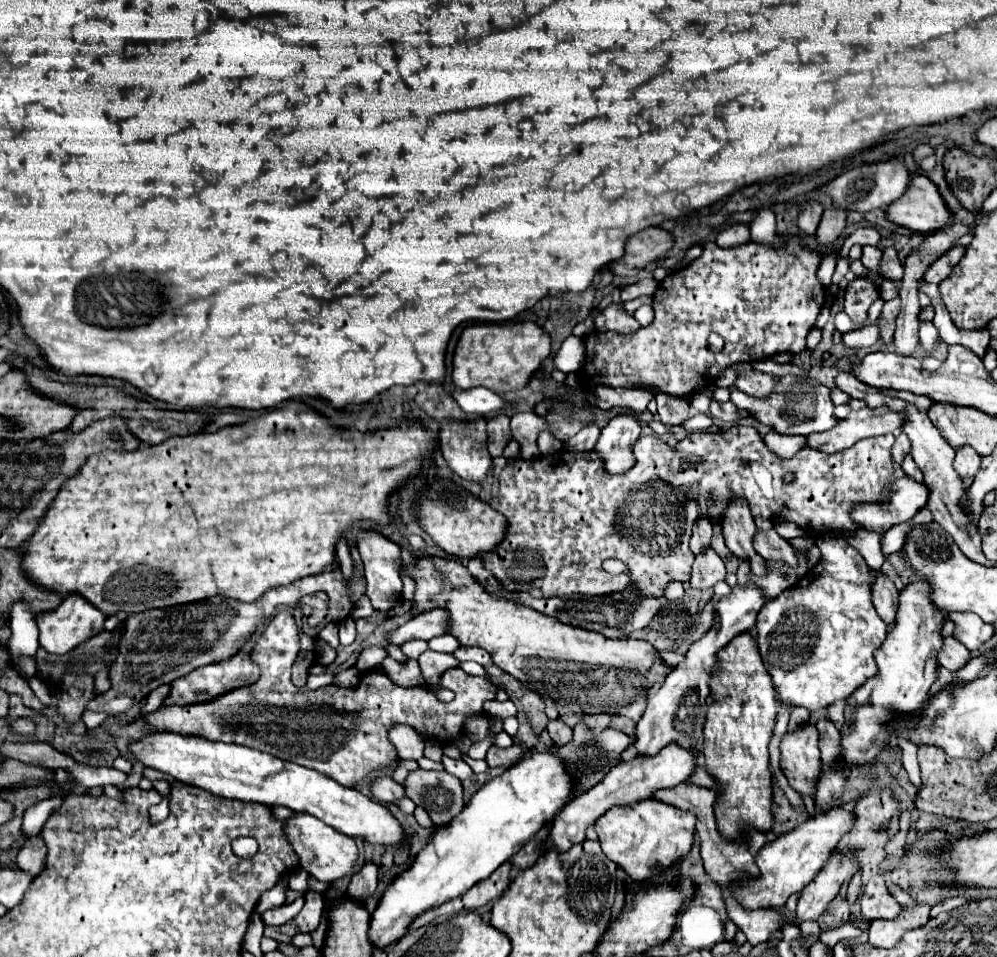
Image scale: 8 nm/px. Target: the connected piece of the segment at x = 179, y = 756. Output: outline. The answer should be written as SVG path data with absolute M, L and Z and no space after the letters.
M173 732L149 734L143 740L133 742L131 750L145 766L161 770L183 784L209 790L223 798L261 802L265 806L287 806L295 812L311 814L351 838L363 838L371 844L399 846L405 840L401 824L379 802L353 788L337 784L325 774L279 760L261 750Z

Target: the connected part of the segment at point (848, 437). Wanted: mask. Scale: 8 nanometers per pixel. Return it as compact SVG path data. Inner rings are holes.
M863 408L839 420L839 424L835 424L831 430L813 432L813 434L807 434L805 438L809 448L817 448L819 452L833 454L853 446L861 438L895 432L901 426L903 426L903 414L899 412L885 412L881 416L875 416L873 412L869 412L869 408Z

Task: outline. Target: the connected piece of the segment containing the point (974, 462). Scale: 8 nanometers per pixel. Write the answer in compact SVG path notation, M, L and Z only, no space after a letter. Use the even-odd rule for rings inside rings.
M965 446L965 448L959 448L959 450L957 450L955 470L957 470L957 474L959 474L961 478L971 478L971 476L975 476L975 474L979 472L979 464L981 464L981 456L979 456L973 448Z

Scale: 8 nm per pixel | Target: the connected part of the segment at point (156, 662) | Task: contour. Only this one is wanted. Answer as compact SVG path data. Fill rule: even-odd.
M209 598L203 602L193 602L185 606L171 606L171 608L159 608L159 610L147 610L141 614L133 614L125 620L125 634L119 642L119 656L117 664L113 666L113 686L117 694L129 694L135 702L147 698L149 692L155 688L173 682L175 678L181 678L189 674L191 670L207 664L215 664L221 660L227 660L235 656L241 648L241 644L263 624L261 608L247 602L237 602L229 598Z

